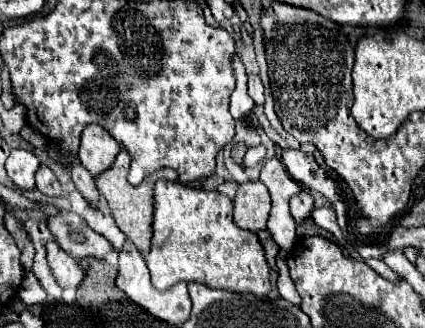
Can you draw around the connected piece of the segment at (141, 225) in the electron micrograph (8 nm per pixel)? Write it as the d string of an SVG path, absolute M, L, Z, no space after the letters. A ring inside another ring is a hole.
M121 149L113 167L107 169L105 173L101 173L95 183L97 189L103 193L103 197L109 203L111 215L115 217L117 227L127 235L129 241L135 243L135 247L139 249L141 255L147 255L149 247L151 247L151 237L153 237L153 229L151 229L151 213L153 213L153 185L129 185L127 181L127 167L129 167L129 159L127 159L127 151Z

